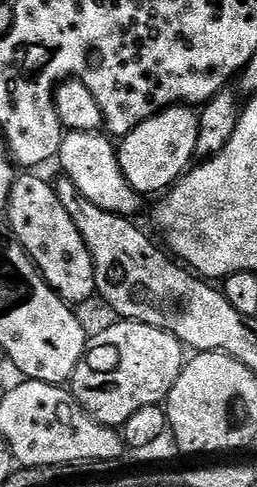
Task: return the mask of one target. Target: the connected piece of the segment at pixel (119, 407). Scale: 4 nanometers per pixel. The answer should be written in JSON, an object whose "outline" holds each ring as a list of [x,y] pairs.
{"outline":[[[123,319],[115,322],[109,329],[104,329],[100,334],[91,338],[88,350],[78,363],[70,382],[70,388],[76,402],[96,420],[99,425],[123,427],[126,419],[134,415],[134,411],[142,411],[142,407],[159,405],[167,402],[170,391],[184,370],[186,360],[186,346],[177,339],[170,329],[159,329],[141,321],[126,321]]]}

